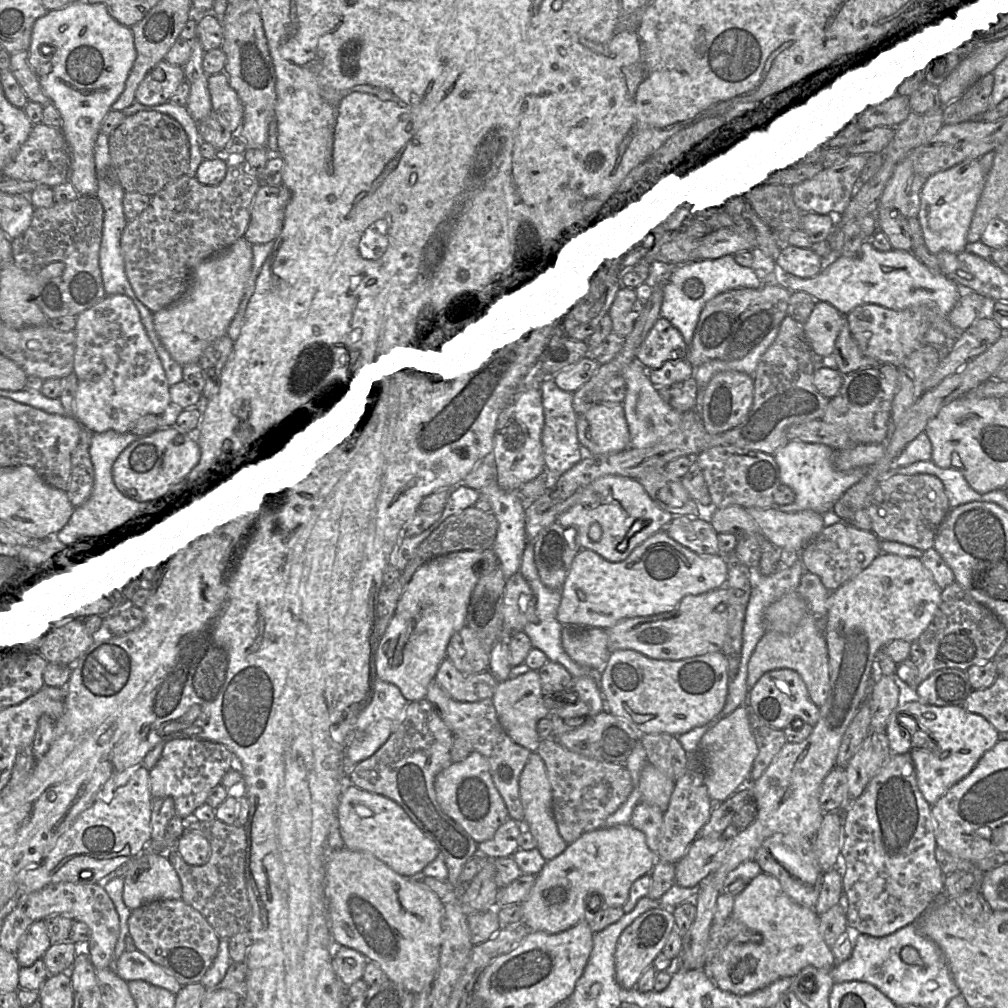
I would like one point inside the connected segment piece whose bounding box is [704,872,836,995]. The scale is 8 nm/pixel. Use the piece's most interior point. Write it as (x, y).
(787, 935)

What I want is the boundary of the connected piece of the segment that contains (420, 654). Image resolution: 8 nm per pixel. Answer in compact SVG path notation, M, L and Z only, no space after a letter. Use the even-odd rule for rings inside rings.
M486 549L483 551L458 551L453 552L447 555L439 556L433 558L423 565L421 565L417 570L413 573L411 579L407 583L404 591L402 592L399 601L397 603L395 612L393 617L391 618L381 640L378 643L377 650L375 651L375 668L376 668L376 677L381 679L382 681L394 684L397 686L402 693L403 697L408 701L417 701L425 698L427 687L431 681L435 681L435 675L437 673L438 667L440 663L447 657L446 648L449 643L450 638L454 633L462 629L467 623L467 611L471 598L471 594L478 582L478 580L492 571L494 571L497 567L501 566L501 562L499 561L497 555L493 551L493 549Z

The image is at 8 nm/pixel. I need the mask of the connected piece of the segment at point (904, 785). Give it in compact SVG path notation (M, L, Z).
M892 754L885 766L869 781L863 793L845 811L843 819L843 840L841 848L840 870L843 875L843 902L849 930L854 934L868 934L882 937L914 923L932 904L944 887L945 875L936 860L936 839L931 805L921 794L916 780L916 770L912 758L908 754Z

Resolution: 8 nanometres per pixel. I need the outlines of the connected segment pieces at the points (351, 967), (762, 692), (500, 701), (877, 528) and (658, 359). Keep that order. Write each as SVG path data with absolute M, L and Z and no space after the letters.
M347 946L334 949L333 966L344 987L362 979L367 963L367 958L355 949Z
M779 669L765 673L748 692L745 705L749 712L756 715L768 727L784 730L796 719L814 727L820 718L820 708L809 698L807 687L800 675L790 669Z
M529 670L517 677L500 682L492 700L498 720L508 736L516 744L531 752L536 751L541 741L537 732L537 724L550 713L544 702L539 672Z
M928 474L888 475L875 488L867 507L872 531L881 541L899 542L922 551L933 548L938 528L950 510L948 497L942 481Z
M658 317L635 350L635 358L647 369L657 369L668 360L685 358L687 345L677 328Z

